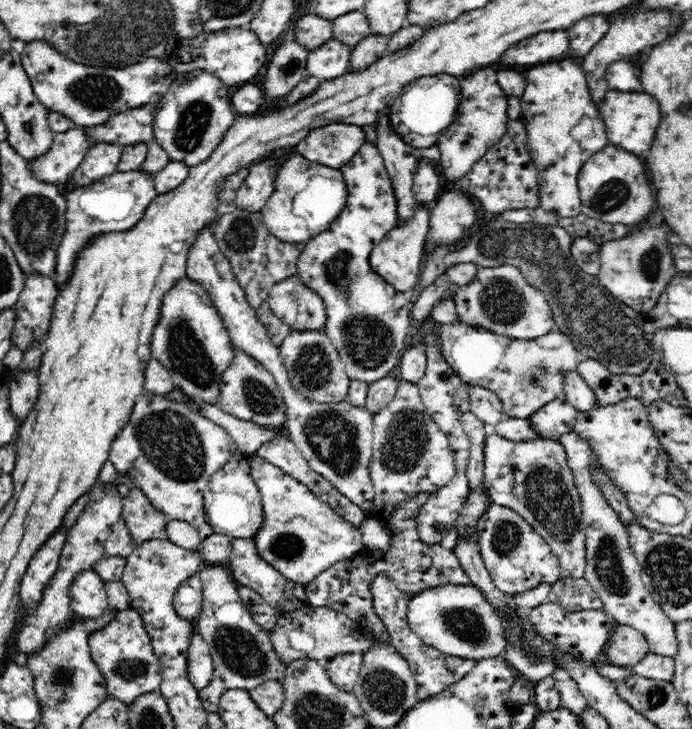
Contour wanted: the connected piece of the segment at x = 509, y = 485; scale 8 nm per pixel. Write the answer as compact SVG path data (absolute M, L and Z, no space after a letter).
M496 433L488 434L487 444L484 447L484 458L482 486L490 494L491 502L518 511L523 519L538 531L558 557L563 578L584 578L586 525L581 519L580 497L572 471L567 463L565 446L558 440L552 441L539 437L534 441L513 442L501 438Z

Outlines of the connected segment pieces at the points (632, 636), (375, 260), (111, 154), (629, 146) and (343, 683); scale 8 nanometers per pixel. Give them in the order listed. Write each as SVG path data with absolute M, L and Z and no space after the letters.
M616 625L611 630L605 647L610 662L620 667L631 668L650 653L646 637L635 628Z
M417 205L414 216L408 222L387 232L386 236L372 249L370 263L375 273L386 278L386 281L400 293L410 293L419 283L419 276L424 267L422 256L424 256L424 244L429 230L429 214L430 207Z
M116 143L92 144L70 179L70 184L83 187L114 174L121 159L121 152L122 146Z
M611 89L598 104L601 120L605 124L609 144L634 154L650 150L654 142L656 128L660 124L660 108L658 102L648 94L638 92L619 92Z
M344 653L323 664L331 681L341 691L350 692L358 680L362 661L362 653Z

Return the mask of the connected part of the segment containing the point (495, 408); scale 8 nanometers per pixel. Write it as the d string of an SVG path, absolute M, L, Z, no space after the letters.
M468 385L469 410L485 424L495 425L507 419L500 398L495 392L481 386Z

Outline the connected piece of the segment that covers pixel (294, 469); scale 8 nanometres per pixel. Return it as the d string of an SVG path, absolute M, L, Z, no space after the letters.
M285 435L274 438L272 442L262 445L257 452L254 451L249 456L250 458L252 456L266 458L268 462L280 467L290 474L292 478L296 478L310 487L322 500L325 500L326 496L332 492L332 488L334 488L329 480L326 480L310 468L307 460L298 452L294 442Z

